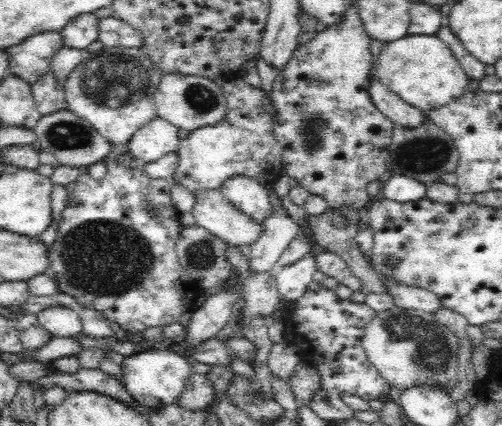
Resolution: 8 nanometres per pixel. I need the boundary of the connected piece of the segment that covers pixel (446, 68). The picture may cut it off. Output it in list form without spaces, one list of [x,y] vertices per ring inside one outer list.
[[[407,35],[386,43],[380,50],[378,60],[373,64],[376,78],[397,94],[404,102],[427,113],[432,109],[462,96],[468,88],[468,76],[458,65],[452,51],[434,35]]]

